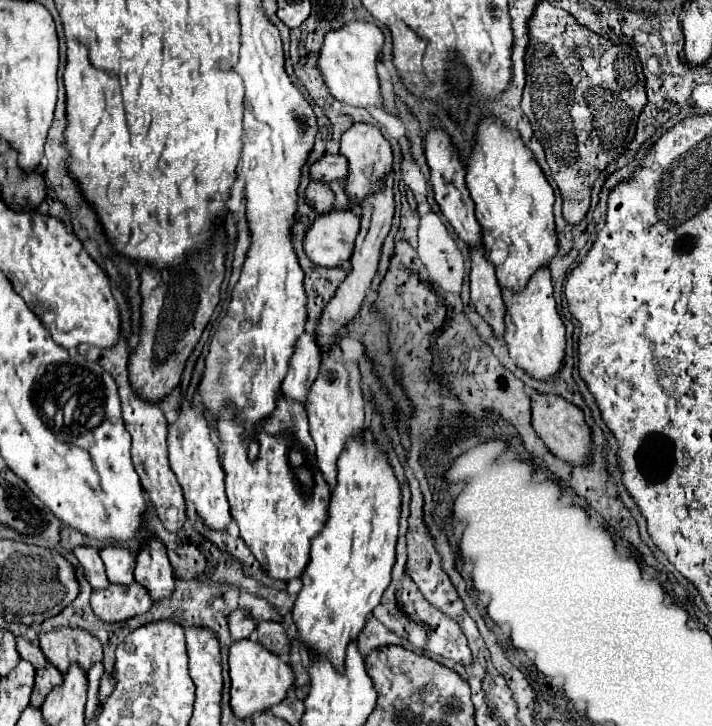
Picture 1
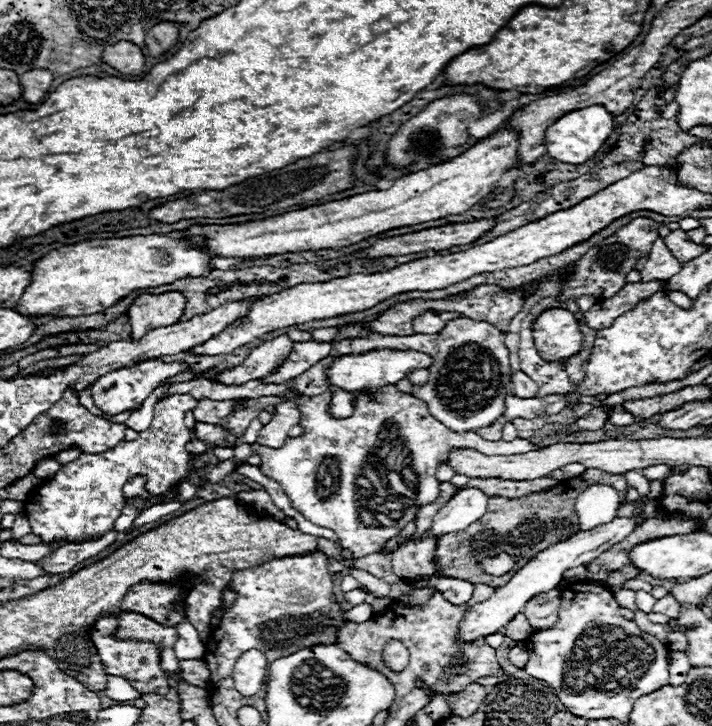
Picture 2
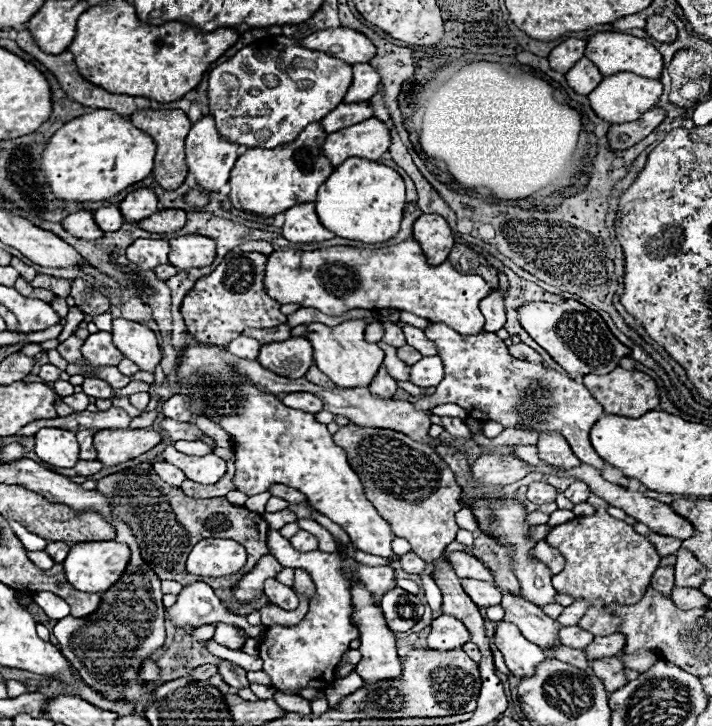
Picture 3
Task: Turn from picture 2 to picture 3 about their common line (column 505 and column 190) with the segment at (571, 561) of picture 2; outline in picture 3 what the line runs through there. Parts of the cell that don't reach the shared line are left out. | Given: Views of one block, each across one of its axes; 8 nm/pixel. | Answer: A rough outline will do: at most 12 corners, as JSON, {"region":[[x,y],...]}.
{"region":[[204,582],[184,586],[168,616],[176,628],[233,624],[258,642],[267,630],[228,612]]}

